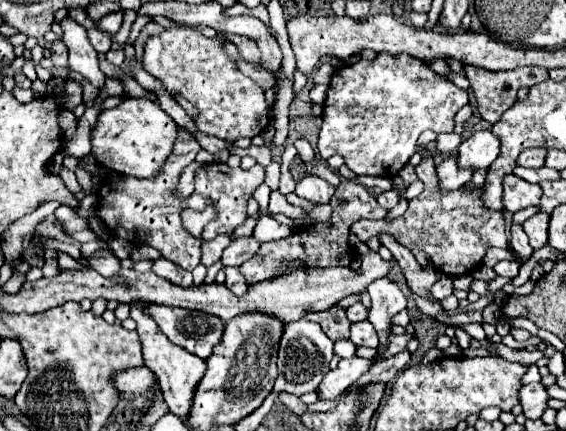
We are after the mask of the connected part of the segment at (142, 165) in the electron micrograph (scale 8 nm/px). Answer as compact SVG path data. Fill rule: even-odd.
M124 99L114 109L104 109L98 117L92 133L92 153L102 167L108 167L120 175L132 175L140 179L156 177L168 161L176 143L178 123L150 99Z

